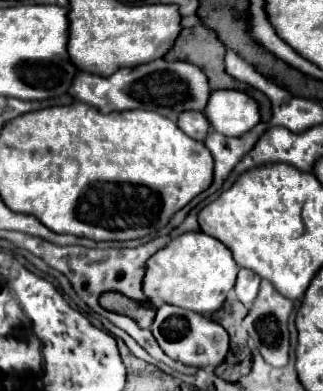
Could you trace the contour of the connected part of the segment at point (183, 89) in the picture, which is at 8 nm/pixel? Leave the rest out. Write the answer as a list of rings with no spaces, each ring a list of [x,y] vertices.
[[[165,59],[149,61],[145,65],[137,67],[121,67],[117,73],[109,77],[93,75],[87,71],[79,71],[73,79],[73,85],[69,87],[69,95],[73,99],[81,99],[83,103],[95,107],[101,113],[111,111],[127,111],[127,109],[149,109],[163,117],[169,117],[177,121],[177,115],[181,111],[203,111],[209,99],[209,83],[203,71],[185,61],[169,63]]]

